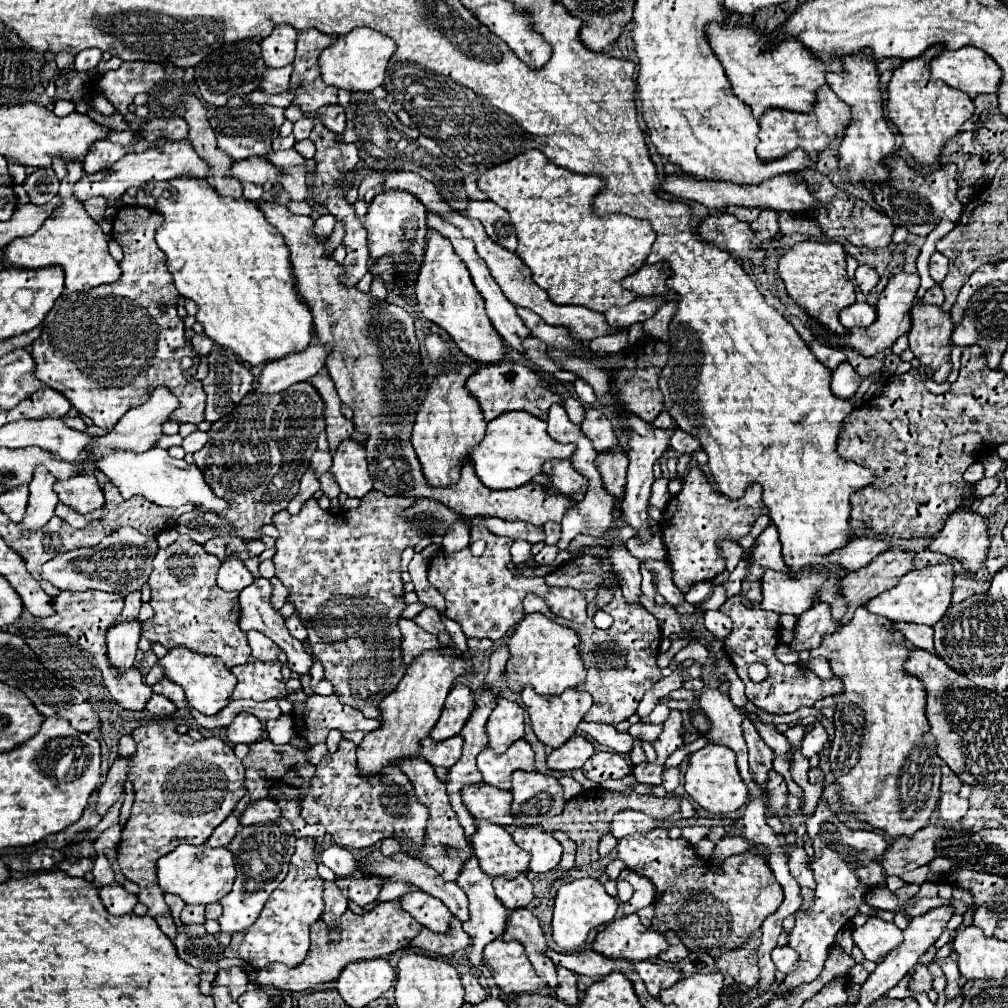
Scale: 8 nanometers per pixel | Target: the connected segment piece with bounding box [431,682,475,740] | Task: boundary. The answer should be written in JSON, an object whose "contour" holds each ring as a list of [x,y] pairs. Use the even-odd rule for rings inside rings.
{"contour":[[[457,682],[451,694],[447,696],[439,722],[431,730],[431,738],[447,740],[451,736],[457,736],[473,710],[475,710],[475,694],[465,684]]]}

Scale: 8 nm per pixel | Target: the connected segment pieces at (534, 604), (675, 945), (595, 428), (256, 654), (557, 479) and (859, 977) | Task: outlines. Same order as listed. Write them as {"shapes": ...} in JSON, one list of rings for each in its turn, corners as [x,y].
{"shapes":[[[[527,596],[525,602],[523,602],[523,606],[525,606],[525,612],[527,612],[527,614],[529,614],[529,612],[541,612],[541,614],[545,614],[547,618],[553,616],[551,610],[547,610],[547,604],[545,604],[539,596]]],[[[665,932],[665,938],[667,938],[667,942],[669,942],[669,948],[659,956],[661,960],[665,960],[665,962],[681,962],[681,960],[685,960],[691,952],[683,946],[683,942],[679,940],[679,936],[675,934],[675,932]]],[[[597,408],[585,410],[581,430],[593,442],[595,450],[609,450],[617,442],[617,436],[613,432],[613,422]]],[[[249,630],[247,634],[249,646],[251,646],[251,656],[257,660],[277,660],[279,658],[279,646],[269,640],[265,634],[259,634],[257,630]]],[[[569,460],[563,462],[549,462],[547,466],[543,466],[543,472],[553,476],[553,482],[547,484],[547,488],[551,492],[561,492],[565,496],[573,496],[573,494],[585,494],[587,492],[587,478],[581,476],[579,472],[573,470]]],[[[860,963],[856,964],[848,974],[849,981],[859,985],[863,984],[868,976],[869,972]]]]}

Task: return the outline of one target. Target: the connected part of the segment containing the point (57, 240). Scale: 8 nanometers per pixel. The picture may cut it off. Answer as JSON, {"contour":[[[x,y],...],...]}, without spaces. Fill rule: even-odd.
{"contour":[[[67,162],[67,170],[69,176],[61,180],[61,190],[59,190],[61,204],[53,210],[53,214],[41,224],[41,228],[35,234],[11,240],[11,244],[3,248],[1,260],[5,262],[5,266],[13,266],[13,268],[59,266],[65,272],[67,292],[83,292],[99,284],[115,282],[121,270],[107,250],[107,236],[103,236],[101,226],[85,212],[83,204],[73,194],[75,182],[83,176],[81,162]]]}

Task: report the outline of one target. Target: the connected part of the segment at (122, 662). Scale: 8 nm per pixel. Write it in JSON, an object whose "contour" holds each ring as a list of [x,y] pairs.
{"contour":[[[137,618],[113,624],[107,630],[109,662],[119,670],[131,668],[135,662],[139,638],[141,638],[141,622]]]}

